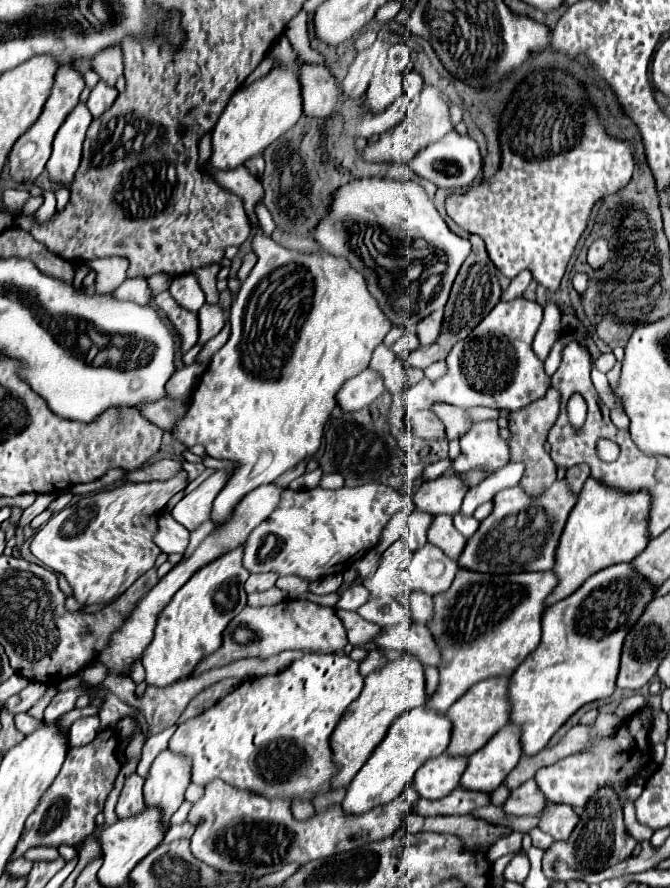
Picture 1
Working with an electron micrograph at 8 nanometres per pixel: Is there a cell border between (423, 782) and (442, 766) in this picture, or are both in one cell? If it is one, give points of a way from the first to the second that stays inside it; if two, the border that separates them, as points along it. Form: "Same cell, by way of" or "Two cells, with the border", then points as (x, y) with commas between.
Same cell, by way of (428, 780)

